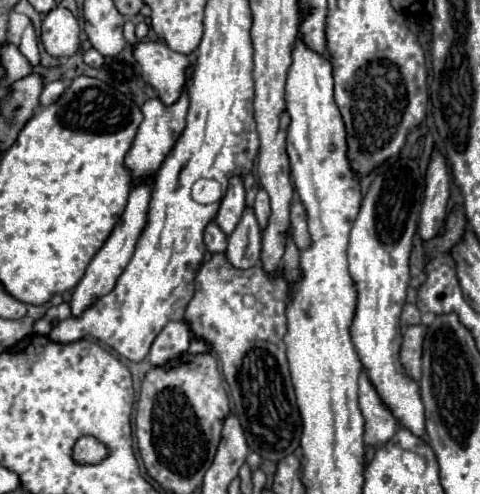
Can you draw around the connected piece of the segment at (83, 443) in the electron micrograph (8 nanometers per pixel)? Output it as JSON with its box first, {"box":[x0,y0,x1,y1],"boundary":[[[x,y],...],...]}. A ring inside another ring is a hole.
{"box":[74,437,106,463],"boundary":[[[82,437],[78,439],[78,447],[74,447],[74,455],[78,455],[78,459],[86,459],[86,463],[98,463],[98,459],[106,455],[106,447],[102,447],[94,437]]]}

